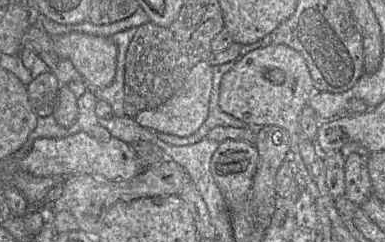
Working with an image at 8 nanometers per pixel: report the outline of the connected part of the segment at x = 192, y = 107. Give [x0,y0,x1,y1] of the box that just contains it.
[134,60,212,137]

